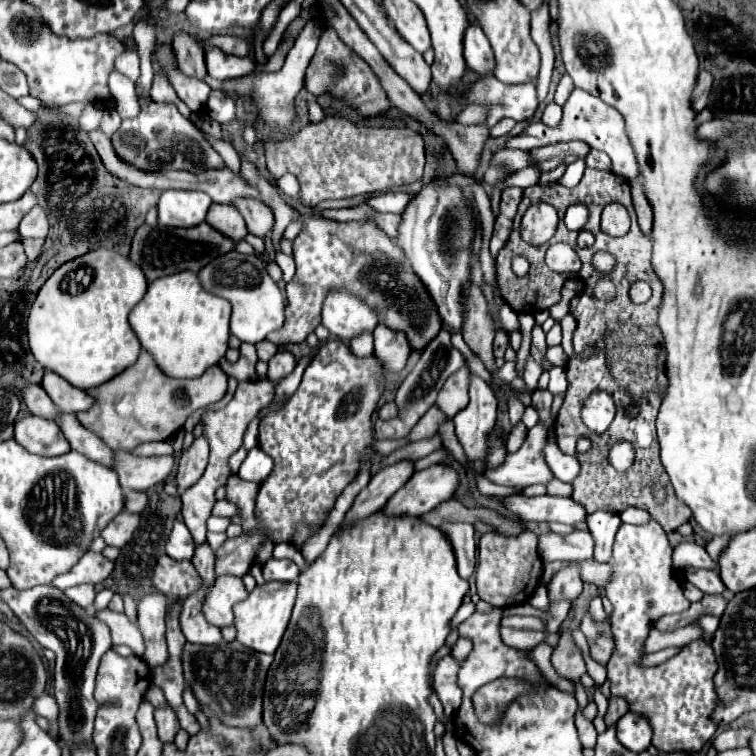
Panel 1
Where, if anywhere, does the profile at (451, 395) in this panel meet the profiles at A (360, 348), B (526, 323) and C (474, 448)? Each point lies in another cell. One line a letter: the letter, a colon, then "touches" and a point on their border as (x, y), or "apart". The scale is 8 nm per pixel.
A: apart
B: apart
C: touches (468, 397)

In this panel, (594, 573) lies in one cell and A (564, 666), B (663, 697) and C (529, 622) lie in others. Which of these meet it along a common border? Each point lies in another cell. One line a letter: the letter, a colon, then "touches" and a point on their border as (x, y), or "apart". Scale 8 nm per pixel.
A: apart
B: touches (611, 575)
C: apart

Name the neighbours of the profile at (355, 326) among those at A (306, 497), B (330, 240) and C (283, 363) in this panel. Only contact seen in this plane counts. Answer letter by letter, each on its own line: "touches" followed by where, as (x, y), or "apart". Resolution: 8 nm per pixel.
A: touches (340, 339)
B: touches (354, 295)
C: apart

